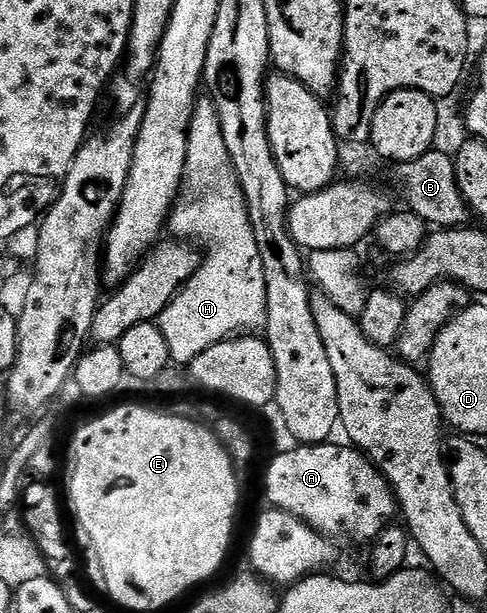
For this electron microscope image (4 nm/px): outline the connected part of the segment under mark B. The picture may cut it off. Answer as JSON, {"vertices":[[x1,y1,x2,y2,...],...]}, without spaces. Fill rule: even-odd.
{"vertices":[[434,147,414,161,402,161,396,166,393,177,405,196,408,208,422,217,426,226,437,229,460,229,470,224,471,210,459,191,457,176,453,170,453,157,440,153]]}

